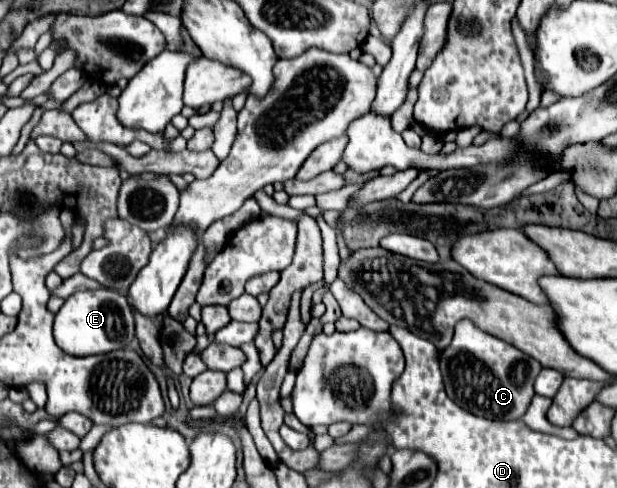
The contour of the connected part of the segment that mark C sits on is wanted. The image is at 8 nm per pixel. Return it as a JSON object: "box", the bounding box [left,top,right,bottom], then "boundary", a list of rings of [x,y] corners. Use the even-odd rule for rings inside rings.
{"box":[441,320,541,420],"boundary":[[[469,320],[455,326],[453,342],[441,352],[441,372],[447,396],[475,416],[489,420],[521,420],[535,396],[533,382],[541,364],[515,346],[479,330]]]}

